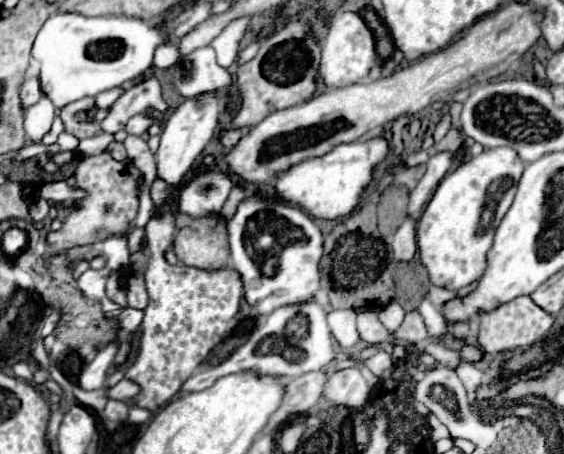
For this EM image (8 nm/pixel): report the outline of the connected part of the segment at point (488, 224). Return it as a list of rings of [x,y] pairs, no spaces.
[[[492,148],[492,150],[484,150],[480,156],[474,156],[470,162],[462,164],[456,172],[456,176],[446,176],[436,194],[432,196],[432,200],[428,202],[422,218],[416,224],[416,242],[418,242],[418,252],[420,252],[420,260],[424,264],[424,268],[428,270],[430,282],[434,286],[458,292],[460,288],[472,284],[474,280],[478,280],[484,270],[486,270],[486,252],[492,246],[494,240],[494,232],[500,224],[500,220],[504,218],[504,214],[508,212],[512,202],[504,202],[504,192],[518,184],[520,176],[524,170],[524,162],[518,158],[518,154],[510,148]]]

